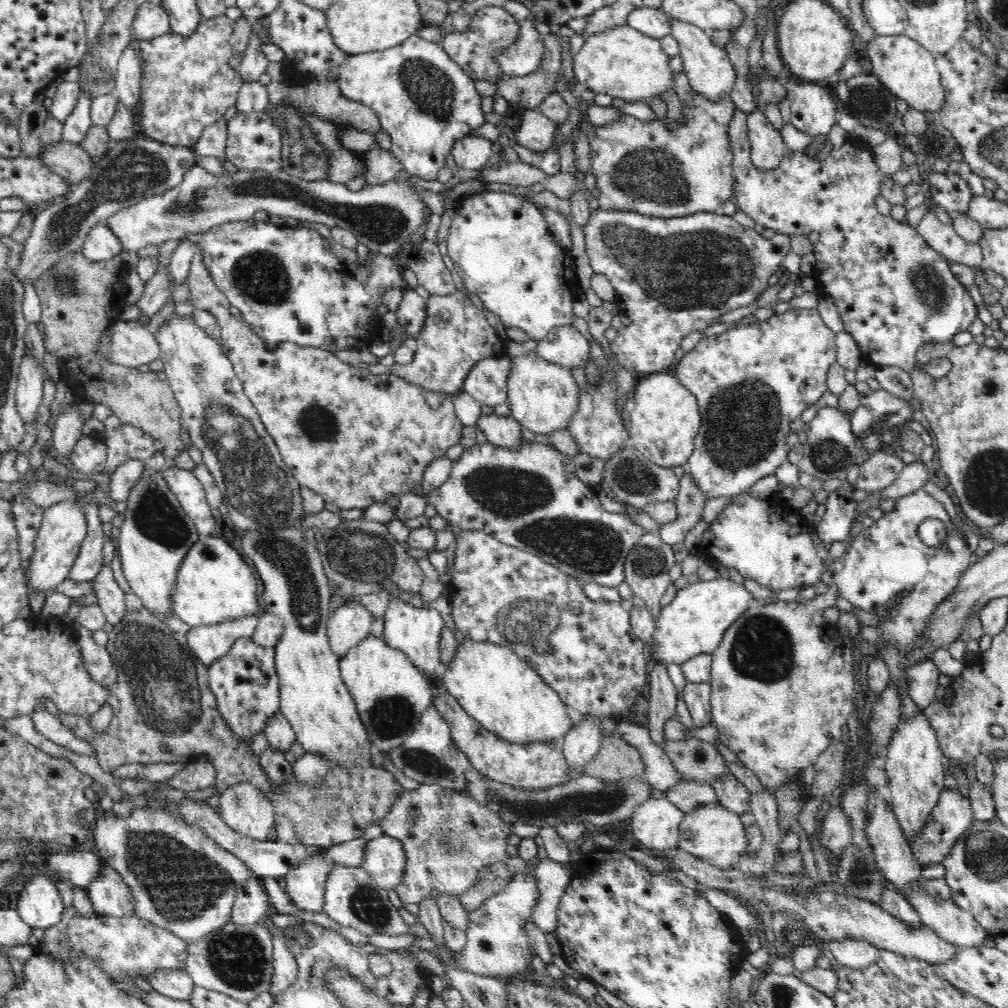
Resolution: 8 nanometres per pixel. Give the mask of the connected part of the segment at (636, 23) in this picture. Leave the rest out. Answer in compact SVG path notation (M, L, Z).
M640 7L630 13L627 24L646 36L663 39L672 34L673 18L662 12L662 9Z

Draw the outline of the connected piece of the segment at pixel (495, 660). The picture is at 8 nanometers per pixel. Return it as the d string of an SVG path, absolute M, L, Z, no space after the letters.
M464 640L458 645L456 660L450 670L440 673L447 692L455 696L461 707L480 724L485 731L503 739L505 743L514 745L556 744L568 735L575 725L575 714L563 701L563 697L524 663L514 652L498 644L469 643Z

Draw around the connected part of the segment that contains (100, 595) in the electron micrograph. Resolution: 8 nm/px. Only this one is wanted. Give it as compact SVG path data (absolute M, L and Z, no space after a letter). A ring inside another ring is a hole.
M100 566L98 574L90 581L90 593L98 599L98 607L102 610L108 624L116 624L122 620L124 611L124 592L112 575L112 567Z

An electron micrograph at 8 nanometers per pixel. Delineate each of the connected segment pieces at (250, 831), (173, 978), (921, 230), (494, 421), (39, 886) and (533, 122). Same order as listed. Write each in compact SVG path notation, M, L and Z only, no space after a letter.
M237 781L218 795L217 811L226 824L250 838L266 839L274 824L275 806L259 785Z
M184 968L160 969L148 978L156 992L180 1000L190 1000L195 984Z
M932 209L927 210L916 230L932 249L940 252L952 264L983 267L979 243L966 242L953 225L944 224Z
M481 415L477 420L477 426L485 433L490 443L506 451L519 451L527 442L522 437L522 427L512 415Z
M34 876L19 893L18 914L29 927L46 930L61 921L66 888L49 876Z
M528 110L523 113L522 128L518 132L518 142L527 148L535 150L544 150L550 144L556 135L557 125L547 118L540 110Z

